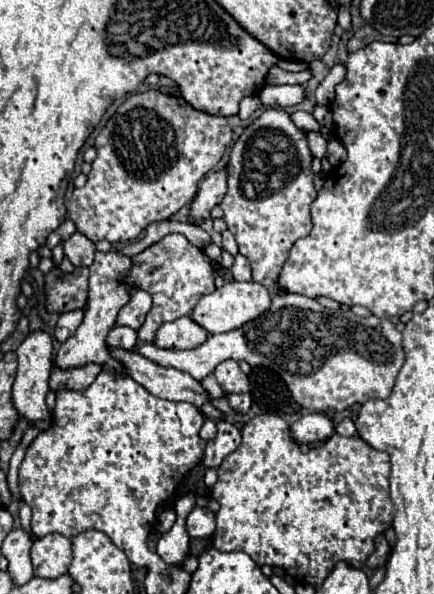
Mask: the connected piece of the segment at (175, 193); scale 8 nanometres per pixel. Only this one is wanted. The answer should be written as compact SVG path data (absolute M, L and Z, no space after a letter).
M150 89L150 91L142 91L142 93L134 93L130 95L120 107L118 111L108 119L108 123L102 127L100 135L96 137L96 149L98 149L98 157L92 161L92 171L88 173L88 181L82 189L74 189L72 191L72 197L68 201L68 217L74 221L76 225L76 231L82 233L84 237L90 237L90 241L98 243L102 239L110 241L110 243L120 243L120 241L132 241L136 239L146 227L148 223L152 221L162 221L162 219L168 219L170 215L174 215L176 211L180 211L184 205L188 205L194 195L198 191L198 183L200 179L212 171L216 167L216 163L222 159L224 151L226 151L226 145L232 141L232 129L226 121L226 117L222 115L212 115L212 113L206 113L206 111L198 111L194 107L190 107L182 97L170 97L170 95L164 95L156 89Z

